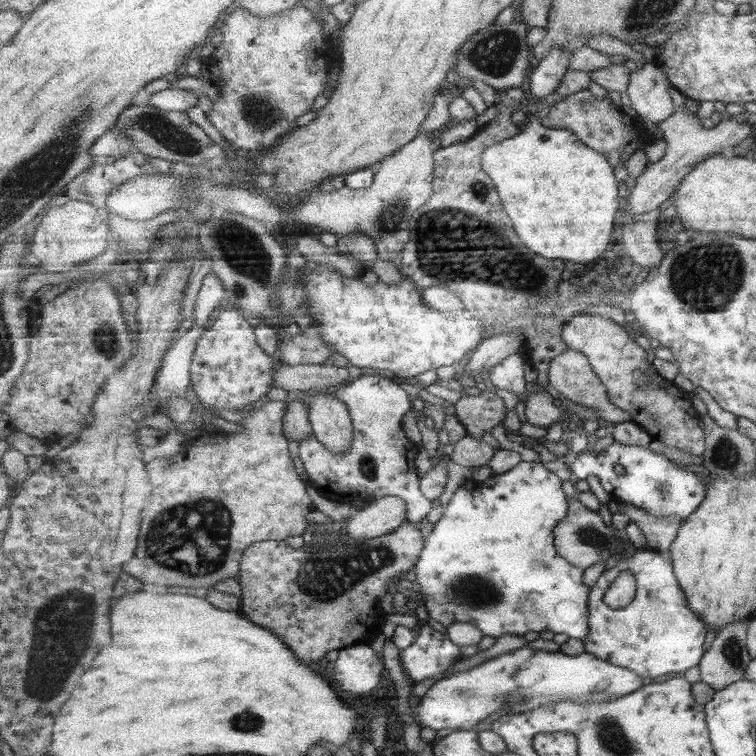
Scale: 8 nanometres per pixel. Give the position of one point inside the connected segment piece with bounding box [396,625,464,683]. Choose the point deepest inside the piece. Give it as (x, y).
(434, 652)

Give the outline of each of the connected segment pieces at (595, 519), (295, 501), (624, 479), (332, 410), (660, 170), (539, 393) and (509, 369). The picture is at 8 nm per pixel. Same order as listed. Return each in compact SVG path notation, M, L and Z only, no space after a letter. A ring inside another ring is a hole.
M576 497L568 498L568 500L566 516L559 520L554 529L554 546L562 558L565 558L572 566L586 570L601 560L607 562L612 556L621 552L621 544L616 537L616 531L604 523L598 512L582 505Z
M267 399L264 403L249 409L249 413L241 423L245 428L241 433L230 435L219 431L214 433L213 441L208 444L200 446L191 442L186 443L185 448L173 457L158 458L147 464L155 486L152 496L154 502L150 502L144 514L138 558L134 558L130 566L126 566L130 574L150 584L162 586L178 584L210 589L227 578L236 579L242 570L246 551L252 545L264 541L284 541L290 536L302 536L304 531L312 527L306 522L306 516L316 509L314 500L306 490L306 481L296 472L290 448L282 448L282 426L284 416L289 410L289 403L288 399L284 401ZM196 508L202 508L202 512L192 514ZM190 534L206 534L210 542L206 542L206 546L190 546L190 544L184 546L190 540Z
M614 440L600 455L594 454L593 449L589 447L579 453L576 461L570 464L570 470L579 479L586 479L590 474L598 476L604 490L612 499L643 508L656 518L675 514L685 520L705 497L706 478L702 469L691 466L684 468L672 463L664 455L650 451L646 446L626 446ZM616 464L624 468L624 474L616 473Z
M319 390L315 391L315 396L306 400L310 404L317 438L332 452L347 452L354 442L354 424L348 404L336 398L334 392L322 394Z
M675 112L666 120L658 122L662 131L662 139L668 147L662 158L656 163L648 162L643 174L636 180L632 188L631 198L628 198L625 210L631 214L657 212L659 206L670 198L682 179L703 160L715 154L721 154L726 147L736 147L751 142L751 124L748 123L748 112L738 116L722 119L715 128L705 128L699 118L690 112Z
M535 389L534 393L526 396L525 412L526 420L534 426L541 426L548 430L554 422L563 414L562 407L554 405L554 399L546 389Z
M518 353L507 356L491 368L492 384L497 389L515 392L518 396L525 397L527 394L527 382L524 379L525 362L526 360Z

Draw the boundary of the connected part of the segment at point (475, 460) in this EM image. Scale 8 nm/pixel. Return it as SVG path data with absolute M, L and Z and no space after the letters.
M471 434L463 436L454 443L453 461L456 464L470 468L484 465L494 456L498 449L482 439L474 438Z

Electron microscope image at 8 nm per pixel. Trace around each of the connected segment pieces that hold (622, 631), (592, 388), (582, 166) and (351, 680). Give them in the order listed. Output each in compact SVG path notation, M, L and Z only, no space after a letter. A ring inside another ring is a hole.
M647 547L634 549L630 558L624 558L616 566L605 570L598 582L590 587L588 619L590 627L584 642L585 652L627 668L642 678L649 676L657 681L680 675L688 668L698 666L704 655L706 623L700 615L688 609L686 594L676 581L669 555ZM625 570L634 575L637 590L630 604L612 609L602 602L602 598L614 579Z
M567 348L556 358L552 359L548 372L548 382L556 389L560 397L564 396L564 398L568 398L568 400L572 400L572 402L580 404L580 406L586 406L586 408L590 408L590 410L595 410L599 418L598 420L600 420L602 424L611 427L618 423L631 420L629 412L618 408L609 401L606 388L602 386L596 373L592 370L587 357L581 352Z
M538 116L520 125L518 135L488 147L481 165L490 179L502 190L502 202L518 226L518 236L536 254L570 262L592 262L607 249L614 230L614 218L620 208L614 167L603 154L586 147L570 130L554 129L540 124Z
M358 643L340 652L335 663L335 678L341 684L340 691L350 696L365 696L382 684L386 666L372 646Z

